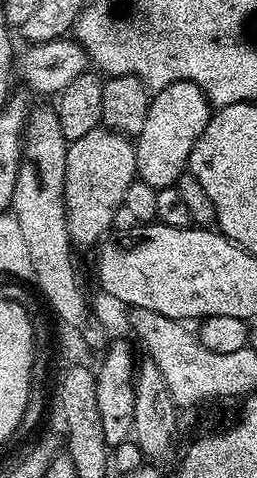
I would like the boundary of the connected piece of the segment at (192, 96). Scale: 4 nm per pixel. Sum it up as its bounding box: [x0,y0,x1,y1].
[135,81,211,189]

